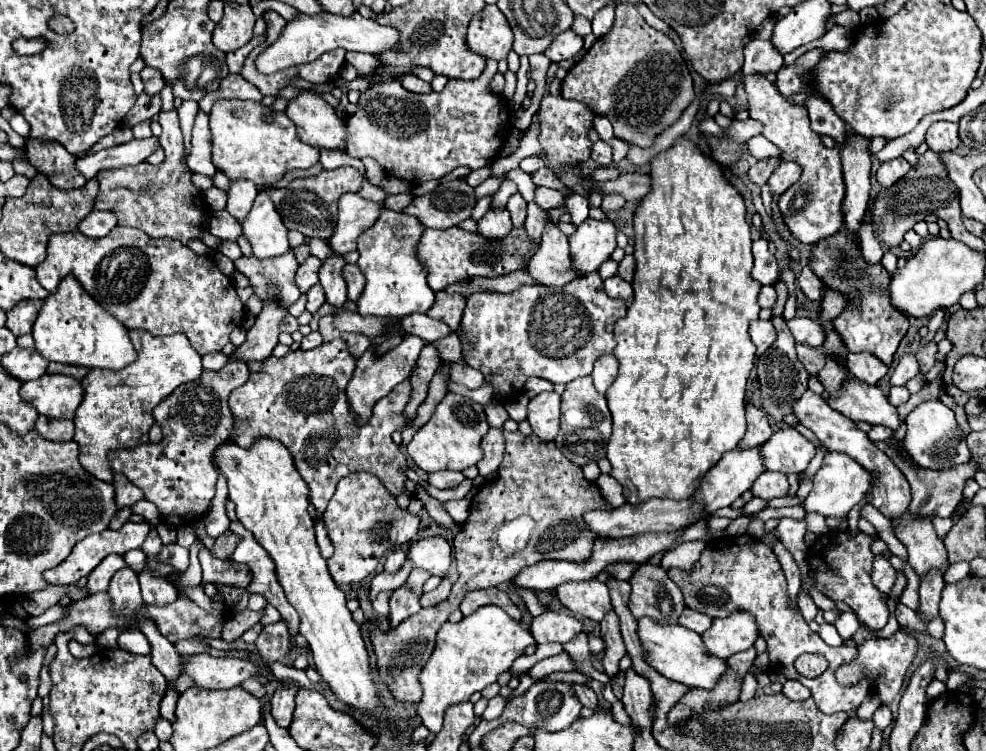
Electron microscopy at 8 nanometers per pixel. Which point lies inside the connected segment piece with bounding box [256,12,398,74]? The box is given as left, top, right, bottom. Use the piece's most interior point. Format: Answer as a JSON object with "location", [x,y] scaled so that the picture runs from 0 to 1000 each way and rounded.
{"location":[308,51]}

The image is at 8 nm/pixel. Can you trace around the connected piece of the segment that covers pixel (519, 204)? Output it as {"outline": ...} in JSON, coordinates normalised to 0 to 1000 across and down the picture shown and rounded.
{"outline":[[[523,256],[517,266],[515,266],[515,274],[513,274],[519,285],[519,298],[521,301],[529,301],[531,298],[531,290],[533,290],[533,266],[527,261],[527,256]]]}

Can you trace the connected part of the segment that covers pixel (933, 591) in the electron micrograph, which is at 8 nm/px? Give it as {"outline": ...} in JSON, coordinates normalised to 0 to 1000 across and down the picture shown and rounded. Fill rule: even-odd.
{"outline":[[[943,759],[941,767],[933,770],[933,826],[941,828],[943,823],[947,823],[951,818],[951,804],[953,804],[953,788],[957,783],[957,770],[953,764],[953,759]]]}

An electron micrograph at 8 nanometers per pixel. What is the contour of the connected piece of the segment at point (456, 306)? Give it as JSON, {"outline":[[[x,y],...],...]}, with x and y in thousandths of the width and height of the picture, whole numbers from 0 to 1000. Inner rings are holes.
{"outline":[[[442,389],[442,407],[438,407],[438,413],[434,415],[434,421],[442,423],[442,426],[446,426],[450,431],[454,431],[456,439],[462,442],[467,437],[471,407],[473,407],[473,397],[471,394]]]}

